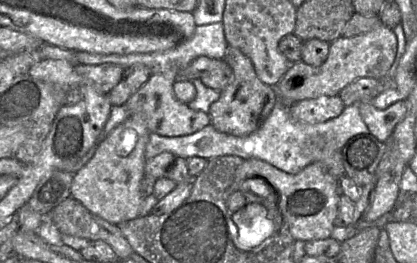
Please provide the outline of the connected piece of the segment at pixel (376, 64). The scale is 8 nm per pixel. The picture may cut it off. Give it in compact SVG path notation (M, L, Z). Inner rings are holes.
M384 24L355 37L341 36L331 43L328 58L322 65L311 66L303 61L291 64L276 85L277 95L290 109L292 105L302 100L336 96L344 87L359 78L370 77L380 81L389 75L396 52L396 35Z

